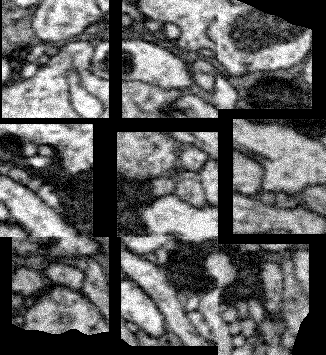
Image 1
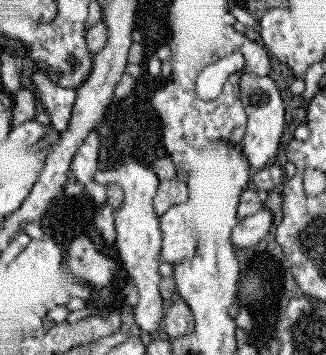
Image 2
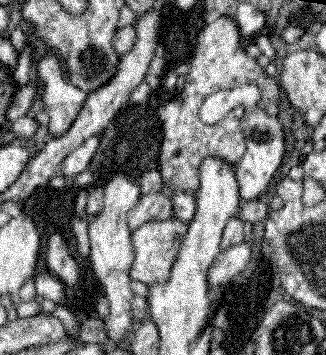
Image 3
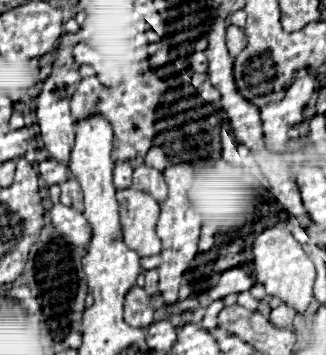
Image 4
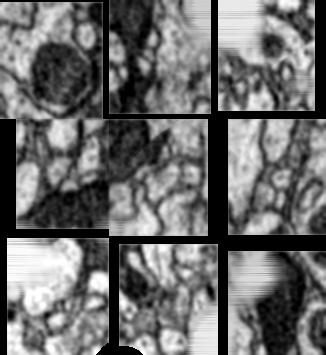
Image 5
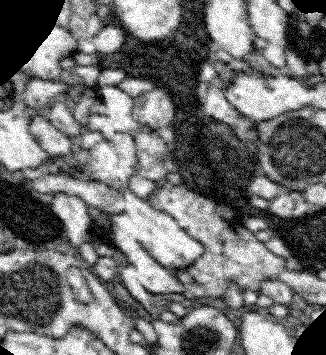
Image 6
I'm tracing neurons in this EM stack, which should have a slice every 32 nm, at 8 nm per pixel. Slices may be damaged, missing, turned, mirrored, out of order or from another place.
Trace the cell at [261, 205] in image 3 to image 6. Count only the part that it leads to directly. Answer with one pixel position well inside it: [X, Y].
[106, 269]

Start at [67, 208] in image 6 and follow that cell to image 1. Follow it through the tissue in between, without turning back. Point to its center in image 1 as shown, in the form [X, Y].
[223, 95]

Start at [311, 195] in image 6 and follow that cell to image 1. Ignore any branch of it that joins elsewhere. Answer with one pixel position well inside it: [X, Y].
[0, 211]

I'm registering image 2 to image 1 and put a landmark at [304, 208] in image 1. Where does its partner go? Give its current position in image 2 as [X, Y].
[165, 308]

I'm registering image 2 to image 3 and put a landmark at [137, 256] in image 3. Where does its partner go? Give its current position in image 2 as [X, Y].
[164, 239]

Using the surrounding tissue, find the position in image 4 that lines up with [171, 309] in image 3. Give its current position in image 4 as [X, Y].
[117, 271]

